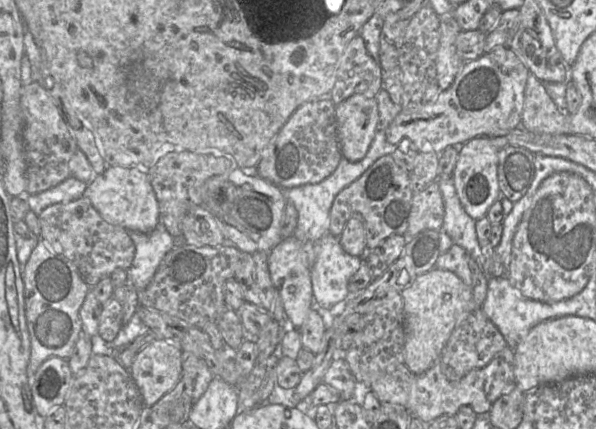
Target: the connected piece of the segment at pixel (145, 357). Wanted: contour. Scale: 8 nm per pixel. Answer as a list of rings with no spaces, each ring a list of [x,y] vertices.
[[[159,337],[137,353],[129,371],[144,406],[152,406],[180,380],[182,350]]]

